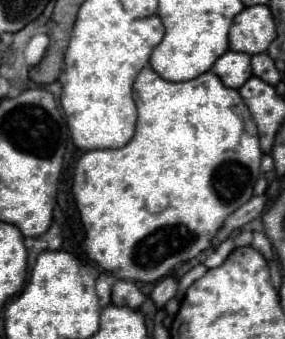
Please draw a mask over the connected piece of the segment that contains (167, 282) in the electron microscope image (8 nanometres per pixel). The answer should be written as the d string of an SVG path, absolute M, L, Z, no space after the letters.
M173 275L163 277L151 291L151 299L155 301L157 307L163 307L173 295L177 293L177 279Z

